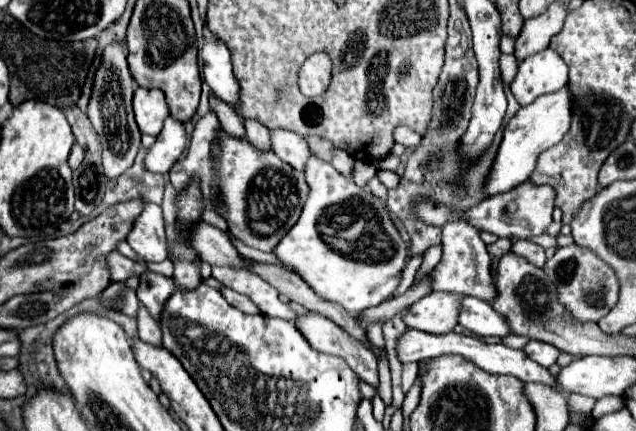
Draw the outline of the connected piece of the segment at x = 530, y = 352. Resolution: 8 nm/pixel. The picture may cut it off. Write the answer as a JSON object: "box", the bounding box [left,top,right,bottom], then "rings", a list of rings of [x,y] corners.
{"box":[523,341,559,367],"rings":[[[529,341],[523,351],[527,353],[527,357],[531,357],[535,363],[539,363],[543,367],[553,365],[559,357],[559,351],[553,345],[547,345],[547,343],[541,343],[541,341]]]}

